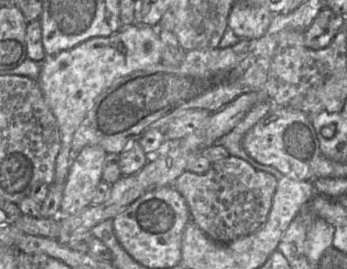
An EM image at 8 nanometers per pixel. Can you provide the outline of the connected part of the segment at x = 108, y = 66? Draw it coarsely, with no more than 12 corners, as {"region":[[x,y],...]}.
{"region":[[131,24],[45,58],[38,83],[62,146],[39,203],[59,218],[73,135],[118,78],[162,62]]}

